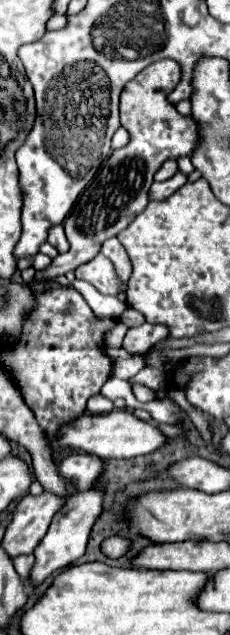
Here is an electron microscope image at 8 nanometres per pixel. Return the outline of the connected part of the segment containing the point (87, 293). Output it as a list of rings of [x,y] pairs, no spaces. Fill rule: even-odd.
[[[76,279],[72,283],[72,287],[86,299],[86,303],[90,305],[90,309],[94,311],[94,315],[98,319],[106,319],[106,315],[122,315],[126,311],[126,305],[124,303],[120,303],[116,297],[102,295],[90,283],[84,283],[84,281]]]

